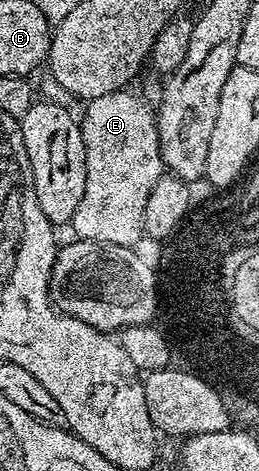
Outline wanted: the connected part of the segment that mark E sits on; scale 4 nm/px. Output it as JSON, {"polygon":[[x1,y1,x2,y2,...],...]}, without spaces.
{"polygon":[[122,89,90,99,84,104,85,112,79,115,87,161,87,185,83,189,83,201,79,201,79,209,75,209,71,224,71,230,77,239,136,248,137,242,145,235,143,209,147,209,147,197,151,197,155,181,159,181,163,174,163,164,154,108,148,107,139,96,132,95,131,92,132,90]]}

